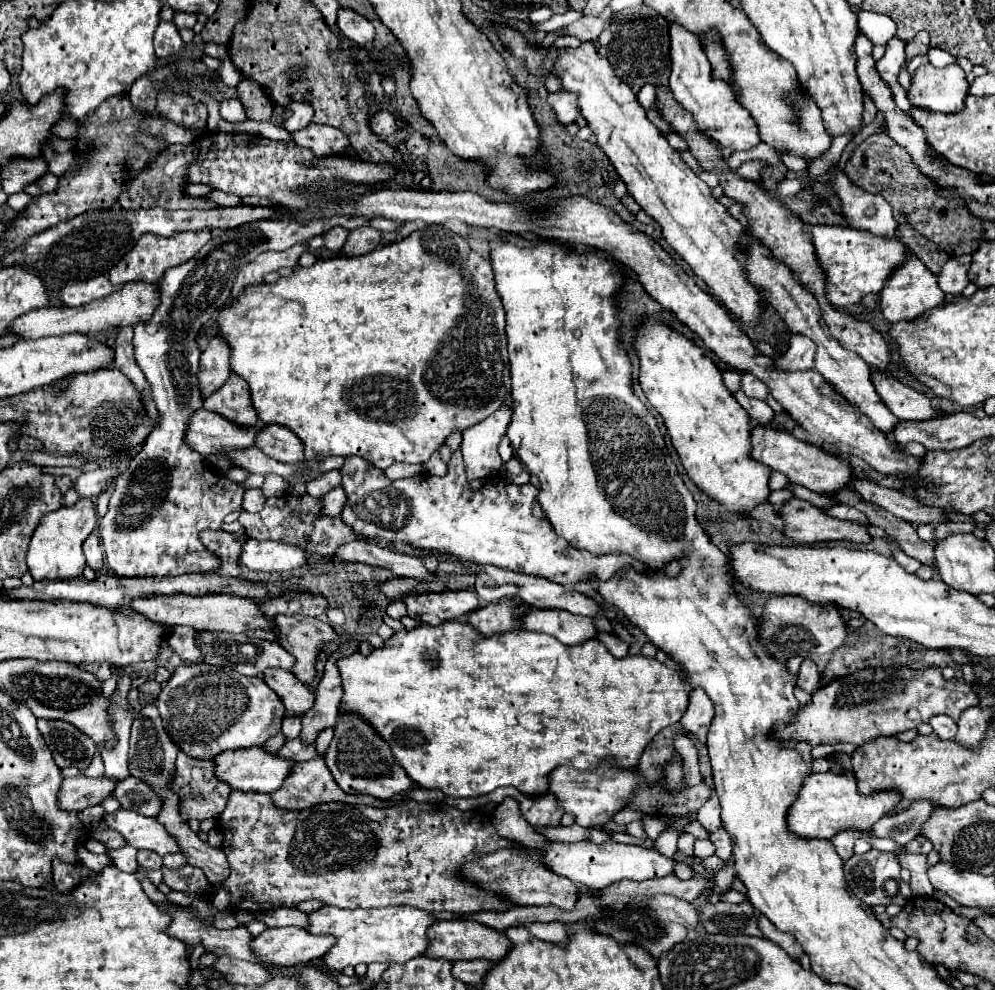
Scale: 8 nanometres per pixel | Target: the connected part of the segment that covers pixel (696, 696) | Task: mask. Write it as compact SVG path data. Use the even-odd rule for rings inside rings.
M695 688L695 692L689 696L689 708L681 718L683 728L687 732L695 734L701 742L705 742L711 718L713 718L713 704L709 702L709 698L703 690Z

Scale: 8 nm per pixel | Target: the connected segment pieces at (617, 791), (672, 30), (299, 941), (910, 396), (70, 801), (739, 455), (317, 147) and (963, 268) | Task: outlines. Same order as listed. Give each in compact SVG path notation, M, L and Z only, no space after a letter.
M559 766L549 774L549 792L557 798L557 808L575 816L575 824L579 826L601 826L609 822L609 818L623 810L631 800L631 794L637 786L637 778L633 778L633 770L619 770L617 766L597 766L597 770L571 770L567 766Z
M669 24L669 34L671 34L671 78L669 78L669 88L673 98L693 114L699 130L703 130L707 136L717 140L719 144L731 148L731 150L751 150L755 148L761 140L757 134L757 126L751 118L751 114L735 102L731 88L727 82L721 82L713 78L711 72L711 62L707 60L701 42L691 34L685 32L681 26Z
M285 926L267 928L261 936L253 940L251 946L257 958L261 958L265 964L291 968L323 958L335 942L337 940L331 934L315 936L299 926Z
M873 372L871 380L885 406L899 420L931 420L941 414L937 408L933 408L931 398L901 384L895 378L887 378L883 374Z
M77 774L73 778L65 778L63 786L59 790L59 804L65 810L75 810L81 812L89 806L101 804L105 798L113 794L117 786L115 778L89 778L83 774Z
M657 320L643 324L633 344L641 364L641 390L665 420L687 476L731 512L749 514L749 508L765 504L771 494L769 478L773 470L751 458L751 418L727 390L713 360L693 340Z
M311 124L305 126L303 130L291 132L291 138L295 144L311 148L313 154L341 154L347 150L349 142L347 136L333 126L325 126L325 124Z
M961 254L961 256L949 258L947 264L943 266L943 270L937 276L939 288L943 292L949 292L949 294L961 294L961 290L969 284L969 278L967 278L969 264L971 264L971 256L969 254Z

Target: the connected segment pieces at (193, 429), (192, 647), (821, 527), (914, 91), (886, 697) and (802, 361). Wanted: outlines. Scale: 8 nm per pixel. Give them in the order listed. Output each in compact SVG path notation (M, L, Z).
M197 410L191 418L191 426L187 428L187 446L191 446L193 450L197 450L203 456L227 456L231 450L245 450L245 448L253 448L255 440L259 436L259 432L265 428L267 424L261 426L237 426L235 422L229 422L227 418L213 414L211 410Z
M173 626L173 632L171 632L167 644L179 654L179 658L183 662L201 664L201 662L205 662L203 660L203 652L193 642L193 638L189 638L189 634L193 634L193 628L189 628L189 626Z
M793 498L783 506L781 518L785 522L783 534L795 542L813 544L845 540L855 544L867 544L873 540L873 536L869 534L869 526L833 518L827 510L821 510L799 498Z
M931 64L921 66L907 94L915 108L953 114L963 110L965 98L969 96L969 82L959 64L935 68Z
M885 666L885 668L863 668L857 670L845 678L837 678L823 686L823 690L817 690L807 706L799 708L797 720L791 726L779 726L779 738L799 738L807 740L813 746L817 744L837 744L837 742L851 742L853 746L859 746L863 742L869 742L877 736L895 736L899 732L905 732L909 728L917 728L923 722L929 722L935 714L947 714L955 720L959 720L961 712L969 706L977 706L979 696L971 684L965 680L945 680L939 666L929 666L923 670L915 670L909 666Z
M793 334L789 348L785 350L785 356L777 360L779 368L785 370L805 370L813 368L813 356L815 356L815 342L803 334Z

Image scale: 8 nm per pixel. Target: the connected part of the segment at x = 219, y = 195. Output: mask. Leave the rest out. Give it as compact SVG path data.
M213 190L203 196L203 198L215 201L215 204L219 204L219 206L237 206L237 204L239 204L239 200L237 200L235 196L231 196L231 194L223 194L220 190Z

